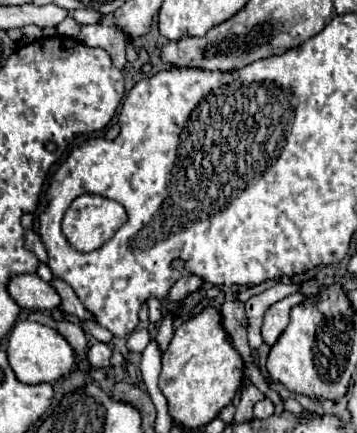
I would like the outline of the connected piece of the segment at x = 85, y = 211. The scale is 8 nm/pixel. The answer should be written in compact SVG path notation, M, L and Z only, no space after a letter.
M99 195L77 197L65 213L63 233L79 251L95 251L107 243L127 221L127 211L117 201Z

